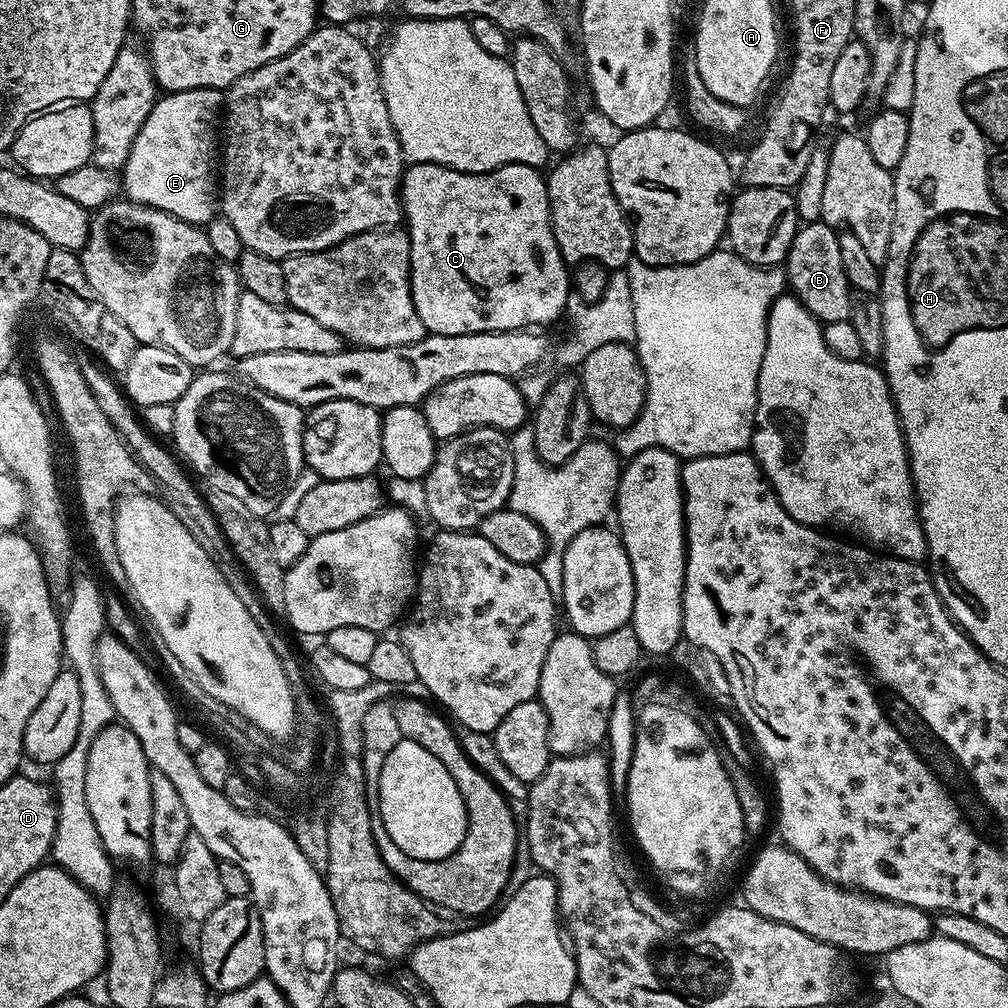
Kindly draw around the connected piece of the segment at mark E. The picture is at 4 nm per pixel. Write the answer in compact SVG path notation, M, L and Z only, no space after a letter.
M218 88L170 92L157 99L122 169L122 192L131 203L169 212L197 226L206 226L214 219L218 212L218 176L212 173L212 167L218 164L216 127L222 124L225 99Z

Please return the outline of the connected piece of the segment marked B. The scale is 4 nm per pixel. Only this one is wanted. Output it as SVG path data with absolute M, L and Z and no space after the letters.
M827 222L805 223L797 227L796 237L788 251L786 284L791 295L824 324L842 322L852 313L853 293L848 287L846 270L842 270L842 254L838 250L838 232Z

